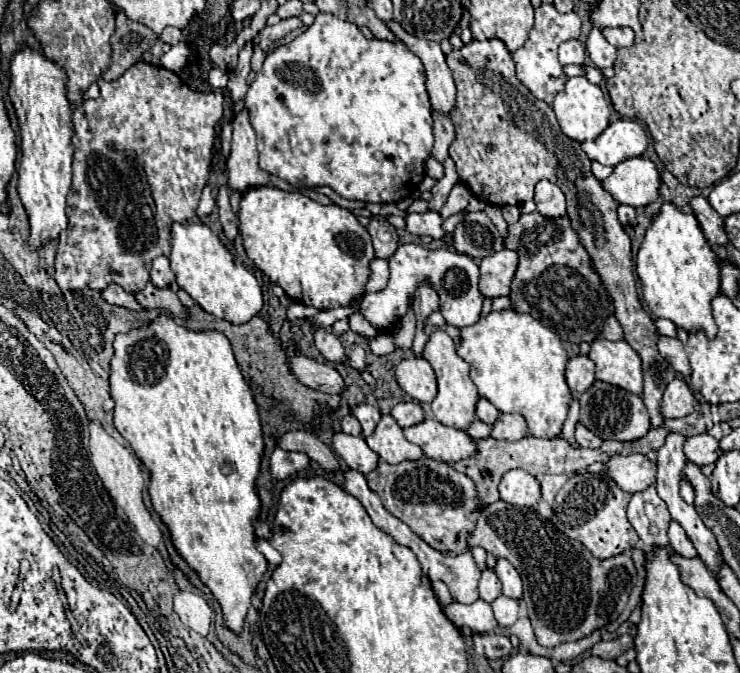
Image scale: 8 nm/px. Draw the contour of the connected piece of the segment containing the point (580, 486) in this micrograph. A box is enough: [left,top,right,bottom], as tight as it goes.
[552,475,640,559]

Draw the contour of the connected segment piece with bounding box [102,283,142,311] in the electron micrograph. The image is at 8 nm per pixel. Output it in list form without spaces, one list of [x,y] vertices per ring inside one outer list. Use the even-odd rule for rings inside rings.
[[[110,283],[104,291],[102,291],[102,297],[112,303],[112,305],[120,305],[120,307],[128,307],[128,309],[134,309],[134,311],[142,311],[140,303],[136,303],[134,295],[132,293],[126,293],[120,285],[116,283]]]

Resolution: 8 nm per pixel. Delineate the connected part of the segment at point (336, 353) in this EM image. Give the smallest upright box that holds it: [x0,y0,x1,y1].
[314,329,346,363]

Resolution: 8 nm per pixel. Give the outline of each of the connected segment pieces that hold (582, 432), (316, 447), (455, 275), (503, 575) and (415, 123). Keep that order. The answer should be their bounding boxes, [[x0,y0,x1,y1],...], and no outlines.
[[574,423,602,447],[278,431,338,471],[358,243,482,333],[494,559,522,599],[244,13,434,203]]

